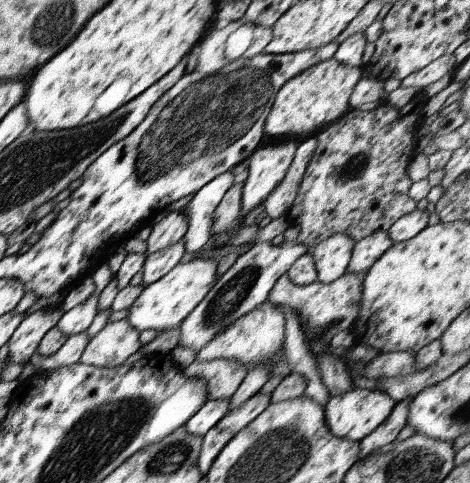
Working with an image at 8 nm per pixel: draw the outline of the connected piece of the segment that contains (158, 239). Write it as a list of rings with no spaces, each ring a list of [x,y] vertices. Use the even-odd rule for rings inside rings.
[[[180,210],[171,212],[168,216],[162,218],[158,224],[153,225],[152,234],[147,240],[147,253],[156,253],[174,246],[176,242],[180,242],[188,231],[188,222],[186,220],[188,218]]]

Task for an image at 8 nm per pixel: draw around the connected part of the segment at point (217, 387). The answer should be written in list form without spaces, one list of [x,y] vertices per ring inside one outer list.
[[[236,360],[192,362],[183,370],[186,378],[206,380],[207,400],[229,400],[247,376],[244,364]]]

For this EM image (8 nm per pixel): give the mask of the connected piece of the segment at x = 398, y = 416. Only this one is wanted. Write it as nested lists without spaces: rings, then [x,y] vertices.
[[[409,396],[397,403],[394,407],[391,416],[378,426],[370,435],[366,436],[360,444],[360,452],[358,452],[358,460],[364,458],[372,452],[391,444],[396,441],[402,429],[406,427],[408,419],[408,406],[414,396]]]

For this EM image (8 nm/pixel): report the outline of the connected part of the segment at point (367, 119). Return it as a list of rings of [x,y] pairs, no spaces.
[[[418,95],[403,108],[393,108],[390,103],[383,102],[370,112],[351,109],[339,121],[329,124],[318,133],[318,148],[304,172],[298,200],[294,200],[294,203],[302,202],[300,206],[304,208],[298,216],[300,232],[296,244],[304,244],[311,251],[320,242],[336,234],[346,234],[358,243],[378,231],[387,232],[402,216],[417,210],[417,203],[408,196],[413,183],[407,171],[408,164],[417,156],[419,131],[426,120],[426,101],[425,95]]]

